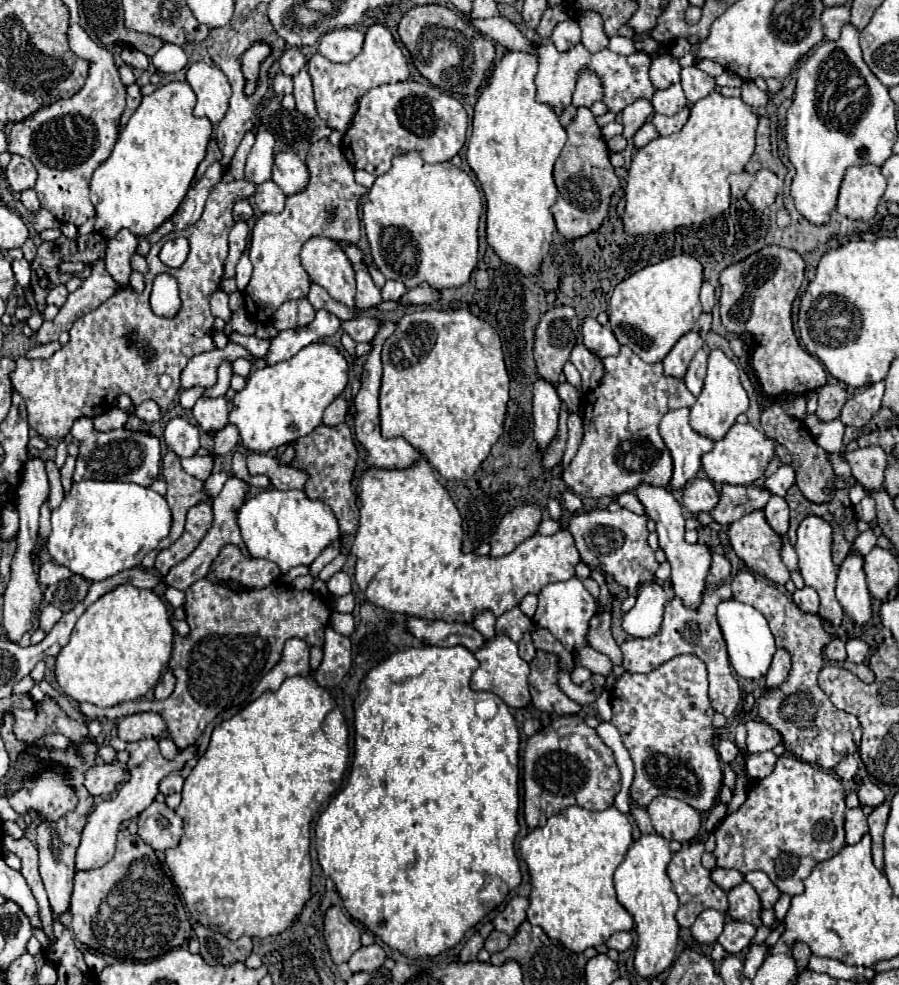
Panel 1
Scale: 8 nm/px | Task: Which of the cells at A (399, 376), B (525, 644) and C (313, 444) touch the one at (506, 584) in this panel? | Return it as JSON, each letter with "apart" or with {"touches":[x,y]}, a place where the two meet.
{"A":{"touches":[432,467]},"B":"apart","C":{"touches":[358,511]}}

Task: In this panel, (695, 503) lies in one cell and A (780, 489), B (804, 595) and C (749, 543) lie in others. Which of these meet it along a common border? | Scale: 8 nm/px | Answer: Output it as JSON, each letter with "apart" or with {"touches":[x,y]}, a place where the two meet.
{"A":"apart","B":"apart","C":"apart"}

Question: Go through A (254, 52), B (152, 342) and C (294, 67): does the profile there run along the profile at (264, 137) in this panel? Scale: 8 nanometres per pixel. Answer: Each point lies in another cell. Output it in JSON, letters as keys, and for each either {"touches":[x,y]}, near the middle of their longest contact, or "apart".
{"A":"apart","B":{"touches":[251,181]},"C":"apart"}

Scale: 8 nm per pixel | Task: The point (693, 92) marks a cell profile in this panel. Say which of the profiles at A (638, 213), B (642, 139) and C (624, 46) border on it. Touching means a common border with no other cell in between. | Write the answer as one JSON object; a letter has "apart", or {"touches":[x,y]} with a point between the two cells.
{"A":{"touches":[703,97]},"B":"apart","C":"apart"}

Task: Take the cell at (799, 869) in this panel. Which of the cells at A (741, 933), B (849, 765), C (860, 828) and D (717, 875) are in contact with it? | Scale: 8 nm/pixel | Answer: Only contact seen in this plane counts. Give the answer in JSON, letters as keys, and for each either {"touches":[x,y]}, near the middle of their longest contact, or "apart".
{"A":"apart","B":{"touches":[837,776]},"C":{"touches":[844,822]},"D":{"touches":[731,868]}}

